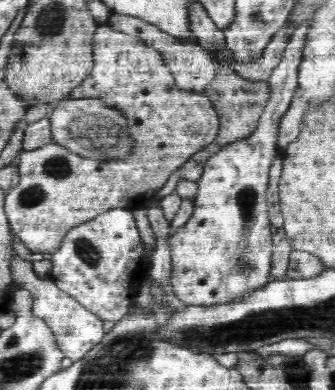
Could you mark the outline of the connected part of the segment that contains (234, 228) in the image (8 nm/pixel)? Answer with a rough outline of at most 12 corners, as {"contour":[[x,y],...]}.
{"contour":[[313,17],[258,126],[206,162],[170,236],[171,291],[240,300],[271,280],[269,171]]}

